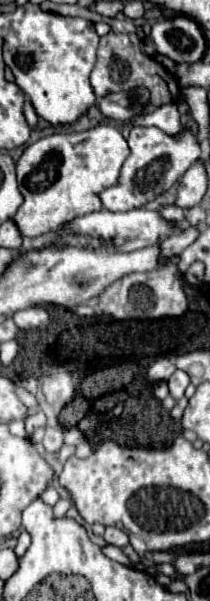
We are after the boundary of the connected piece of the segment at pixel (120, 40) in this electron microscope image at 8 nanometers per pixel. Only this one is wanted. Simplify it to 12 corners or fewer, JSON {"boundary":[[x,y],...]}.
{"boundary":[[133,35],[101,37],[91,87],[97,97],[145,85],[151,101],[181,87]]}

